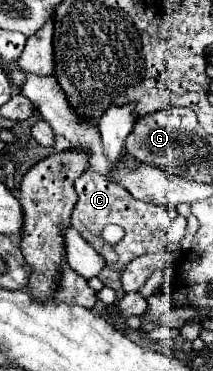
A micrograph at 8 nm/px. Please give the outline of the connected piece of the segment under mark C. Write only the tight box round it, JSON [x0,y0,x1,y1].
[72,171,178,303]

